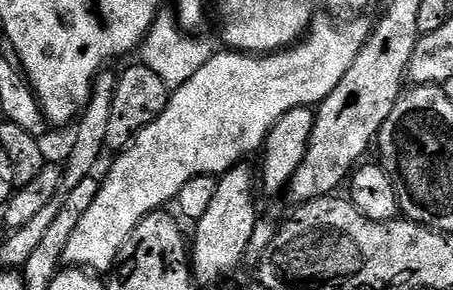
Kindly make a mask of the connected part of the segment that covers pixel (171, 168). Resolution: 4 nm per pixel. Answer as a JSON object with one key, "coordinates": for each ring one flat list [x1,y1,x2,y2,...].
{"coordinates":[[365,17,350,18,353,20,342,27,329,19,318,18,296,45,260,57,246,53,214,53,186,84,170,94,167,109,163,109,161,116,137,134,137,140,127,151,120,152,114,158,117,160,110,165,105,179,100,180,99,197,95,197,91,209,83,213,83,221,79,221,71,241,67,241,65,263,73,269,88,269,93,273,108,272,116,264,117,257,125,248,125,242,133,235,133,230,152,211,172,204,179,189,183,189,191,177,220,177,237,163,248,160,252,151,257,153,264,148,269,130,275,121,279,121,279,117,283,117,283,113,296,107,316,108,337,88,339,81,343,81,347,69,355,65,369,39,371,23,361,18]]}

